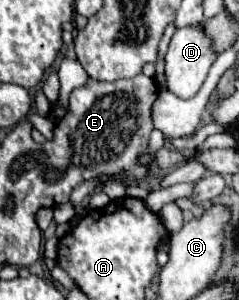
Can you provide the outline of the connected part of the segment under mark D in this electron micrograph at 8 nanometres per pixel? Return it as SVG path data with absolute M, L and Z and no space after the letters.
M195 25L195 27L181 27L175 31L171 43L169 43L169 51L165 55L165 75L167 75L167 89L171 93L175 93L177 97L181 99L189 99L193 97L207 73L209 73L209 67L213 65L213 61L217 59L217 51L213 51L213 41L211 37L203 31L203 25Z

